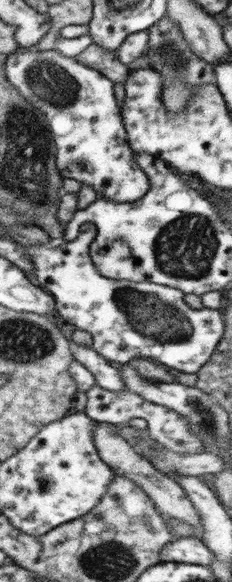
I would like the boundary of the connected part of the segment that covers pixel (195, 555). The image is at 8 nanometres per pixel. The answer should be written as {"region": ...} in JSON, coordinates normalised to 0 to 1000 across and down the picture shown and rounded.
{"region":[[[802,923],[720,933],[690,945],[694,966],[784,966],[897,973],[918,962],[918,950],[858,923]]]}

